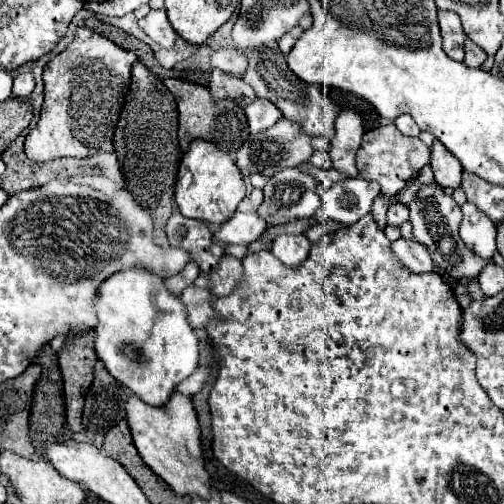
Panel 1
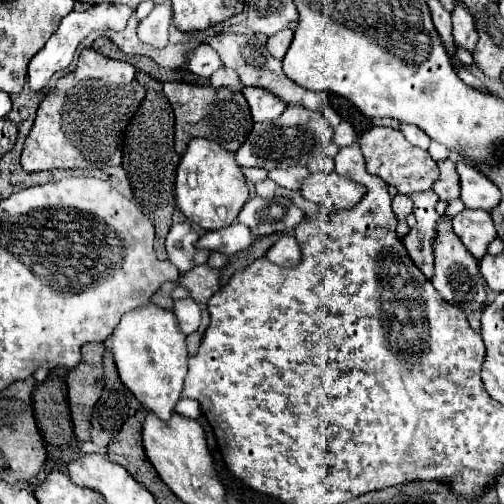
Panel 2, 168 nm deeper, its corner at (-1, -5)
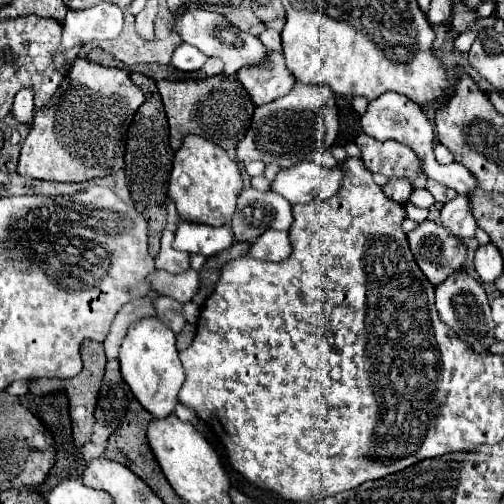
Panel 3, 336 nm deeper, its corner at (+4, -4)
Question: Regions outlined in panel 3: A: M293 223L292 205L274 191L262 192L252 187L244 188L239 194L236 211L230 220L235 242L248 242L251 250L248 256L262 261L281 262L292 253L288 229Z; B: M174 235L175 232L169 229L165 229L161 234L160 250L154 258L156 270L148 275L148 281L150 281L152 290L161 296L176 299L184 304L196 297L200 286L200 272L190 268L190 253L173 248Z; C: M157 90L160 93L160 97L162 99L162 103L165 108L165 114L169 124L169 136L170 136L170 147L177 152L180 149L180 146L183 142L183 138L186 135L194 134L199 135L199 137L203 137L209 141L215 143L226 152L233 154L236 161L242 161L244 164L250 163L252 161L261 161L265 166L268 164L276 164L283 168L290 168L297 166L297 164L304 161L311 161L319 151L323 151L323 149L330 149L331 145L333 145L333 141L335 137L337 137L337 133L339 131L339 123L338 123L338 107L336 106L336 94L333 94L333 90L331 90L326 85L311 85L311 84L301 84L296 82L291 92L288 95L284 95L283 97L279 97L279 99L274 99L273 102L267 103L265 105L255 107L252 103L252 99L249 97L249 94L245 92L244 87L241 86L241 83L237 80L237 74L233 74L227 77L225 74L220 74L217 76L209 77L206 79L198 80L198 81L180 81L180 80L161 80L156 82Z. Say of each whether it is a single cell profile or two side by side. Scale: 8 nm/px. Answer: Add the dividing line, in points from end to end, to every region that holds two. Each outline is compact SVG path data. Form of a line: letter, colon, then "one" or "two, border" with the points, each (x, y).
A: two, border (287, 231), (282, 229), (265, 230), (251, 244)
B: two, border (190, 268), (177, 273), (161, 268), (156, 270)
C: two, border (256, 107), (252, 112), (246, 133), (237, 143), (234, 153)

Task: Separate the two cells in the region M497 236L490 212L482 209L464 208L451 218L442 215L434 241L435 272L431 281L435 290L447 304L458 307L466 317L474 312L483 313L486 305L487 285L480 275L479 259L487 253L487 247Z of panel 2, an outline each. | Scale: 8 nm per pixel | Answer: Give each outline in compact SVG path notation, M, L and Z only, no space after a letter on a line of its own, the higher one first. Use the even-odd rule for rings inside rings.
M464 208L451 218L451 227L461 244L476 259L486 255L489 243L497 236L490 212L482 209Z
M442 215L437 227L437 240L434 241L435 272L431 281L435 290L447 304L458 307L466 317L474 312L483 313L486 305L487 285L480 275L479 259L461 244L451 227L451 217Z

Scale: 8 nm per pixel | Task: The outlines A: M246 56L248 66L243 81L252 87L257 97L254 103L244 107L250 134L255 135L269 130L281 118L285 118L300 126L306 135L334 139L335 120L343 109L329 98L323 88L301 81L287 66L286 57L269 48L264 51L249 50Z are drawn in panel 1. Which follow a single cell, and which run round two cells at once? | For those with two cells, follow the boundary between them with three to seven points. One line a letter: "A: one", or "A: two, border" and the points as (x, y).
A: two, border (257, 98), (267, 99), (283, 117)

